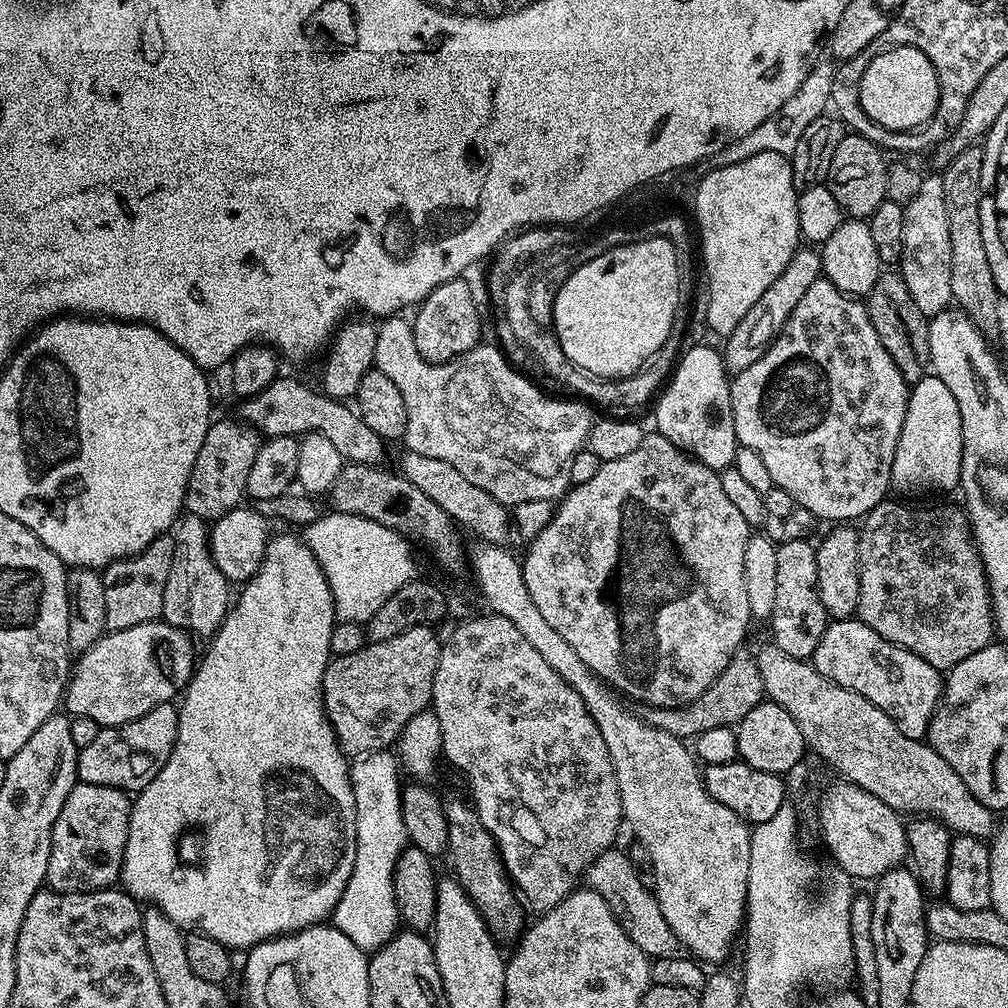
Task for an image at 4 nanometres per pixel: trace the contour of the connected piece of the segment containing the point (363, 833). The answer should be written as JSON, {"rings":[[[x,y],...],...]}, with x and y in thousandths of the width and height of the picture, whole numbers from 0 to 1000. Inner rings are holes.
{"rings":[[[385,744],[367,746],[364,750],[350,753],[347,765],[353,801],[353,858],[343,875],[343,883],[339,883],[339,891],[330,903],[327,913],[332,921],[339,923],[339,927],[343,927],[343,931],[347,931],[347,935],[351,935],[351,938],[358,940],[363,946],[368,946],[379,939],[388,929],[393,928],[395,918],[398,916],[397,904],[393,902],[391,895],[389,868],[395,851],[401,846],[405,837],[405,827],[399,815],[399,800],[397,799],[399,773],[397,774],[398,767],[395,765],[394,751]]]}

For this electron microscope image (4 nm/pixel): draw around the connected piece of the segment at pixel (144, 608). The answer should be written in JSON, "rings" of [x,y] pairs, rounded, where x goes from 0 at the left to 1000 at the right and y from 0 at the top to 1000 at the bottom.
{"rings":[[[173,531],[153,534],[145,546],[115,556],[102,564],[105,581],[105,624],[107,627],[129,625],[129,621],[144,619],[162,612],[161,593],[165,593],[165,573],[173,558]]]}

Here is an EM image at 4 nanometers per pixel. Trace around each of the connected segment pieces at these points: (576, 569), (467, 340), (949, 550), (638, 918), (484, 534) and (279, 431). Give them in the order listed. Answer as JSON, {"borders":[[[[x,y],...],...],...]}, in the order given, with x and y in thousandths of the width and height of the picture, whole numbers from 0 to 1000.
{"borders":[[[[641,431],[637,438],[633,438],[633,446],[620,450],[617,454],[609,454],[596,459],[593,470],[585,474],[585,478],[564,483],[562,491],[551,501],[542,526],[538,526],[523,541],[524,549],[518,552],[520,576],[522,585],[526,585],[526,593],[530,593],[530,601],[534,601],[538,613],[573,645],[573,653],[585,661],[585,665],[599,679],[606,681],[612,688],[620,687],[636,699],[661,700],[671,702],[675,698],[684,698],[696,688],[720,665],[728,649],[735,646],[738,630],[742,627],[742,618],[748,612],[744,605],[744,596],[740,594],[740,580],[736,574],[736,558],[739,557],[740,538],[744,531],[744,522],[740,514],[725,500],[722,492],[716,487],[714,468],[687,455],[669,438],[665,438],[654,431]]],[[[453,276],[435,284],[412,307],[413,313],[409,317],[411,339],[415,343],[415,351],[419,351],[419,355],[428,361],[448,357],[477,340],[476,310],[472,307],[468,286],[462,279],[463,277]]],[[[878,494],[867,506],[863,506],[856,513],[852,521],[853,537],[851,538],[851,562],[853,563],[853,580],[847,600],[848,610],[867,629],[875,629],[879,637],[887,637],[915,653],[915,657],[923,657],[923,661],[939,665],[950,661],[954,653],[962,653],[970,645],[974,645],[986,635],[986,616],[984,613],[984,590],[980,588],[980,574],[976,568],[976,560],[972,556],[972,548],[968,544],[968,537],[964,535],[964,524],[960,521],[960,509],[955,503],[937,500],[934,504],[904,504],[901,500],[892,500],[886,494]]],[[[604,843],[598,845],[581,866],[582,880],[597,887],[601,891],[601,899],[613,911],[617,923],[629,935],[629,938],[636,940],[645,950],[652,948],[666,948],[672,943],[673,934],[669,923],[657,911],[657,903],[651,894],[648,882],[633,871],[629,859],[625,856],[618,844]]],[[[398,448],[395,461],[397,471],[411,478],[411,482],[415,482],[415,486],[419,486],[423,494],[431,494],[431,498],[435,498],[435,502],[438,502],[438,506],[442,506],[442,510],[447,512],[453,521],[465,524],[476,532],[474,534],[477,537],[497,542],[505,539],[503,536],[504,528],[506,532],[506,508],[501,501],[495,500],[476,482],[470,482],[470,478],[458,474],[458,470],[454,470],[454,466],[446,462],[446,458],[438,458],[437,454],[423,454],[414,448]]],[[[279,371],[272,379],[268,379],[268,383],[264,383],[264,387],[260,387],[260,391],[252,391],[237,398],[237,416],[253,425],[262,435],[272,433],[297,435],[308,429],[317,429],[323,435],[327,435],[327,439],[334,444],[335,450],[341,452],[342,457],[350,460],[380,461],[383,438],[375,431],[371,431],[371,427],[367,427],[363,419],[359,419],[357,410],[352,404],[330,397],[311,385],[305,385],[300,378],[293,377],[290,373]]]]}

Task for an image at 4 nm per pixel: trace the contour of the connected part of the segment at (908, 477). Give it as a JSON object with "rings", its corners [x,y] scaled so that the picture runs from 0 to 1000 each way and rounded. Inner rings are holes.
{"rings":[[[918,371],[904,382],[899,403],[899,415],[895,419],[895,431],[891,431],[891,446],[887,446],[885,484],[893,488],[948,488],[952,482],[954,466],[954,411],[950,411],[950,398],[942,391],[938,379],[927,371]]]}

